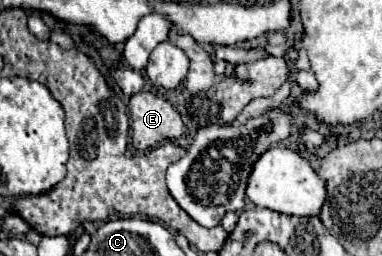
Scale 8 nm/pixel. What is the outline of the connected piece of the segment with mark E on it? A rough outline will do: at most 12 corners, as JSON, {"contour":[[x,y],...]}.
{"contour":[[151,92],[129,102],[131,142],[147,152],[177,140],[179,112]]}

